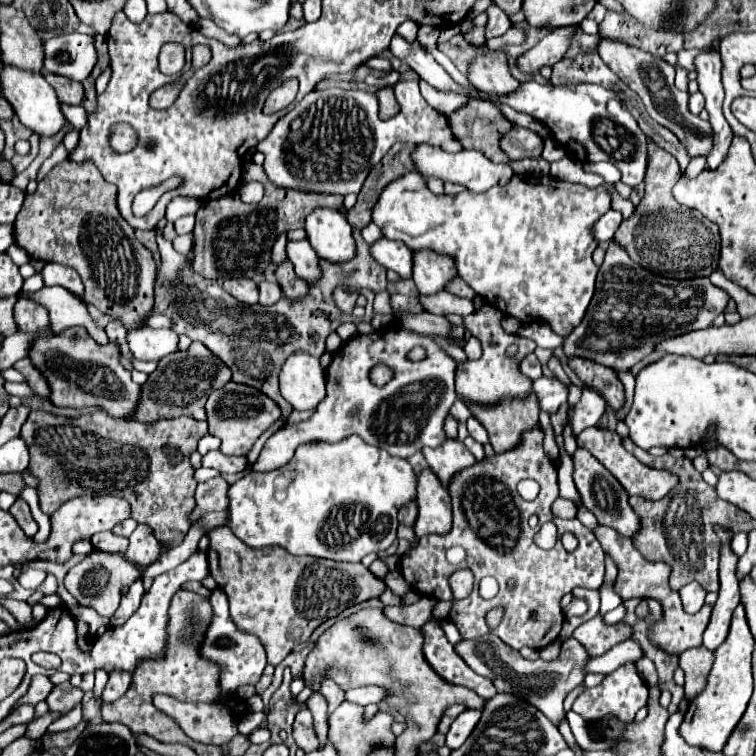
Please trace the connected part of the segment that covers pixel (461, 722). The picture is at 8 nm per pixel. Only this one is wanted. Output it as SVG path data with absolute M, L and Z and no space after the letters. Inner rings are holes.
M465 710L465 712L461 712L455 718L455 722L451 724L449 732L447 732L447 746L451 750L459 748L465 742L465 738L473 732L479 718L481 718L481 710Z

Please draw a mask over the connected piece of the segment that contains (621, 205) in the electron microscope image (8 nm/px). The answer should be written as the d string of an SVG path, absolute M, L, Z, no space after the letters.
M609 186L609 188L611 188L611 194L613 194L613 210L621 212L621 214L623 214L623 219L629 218L629 216L633 214L635 206L631 204L631 200L623 200L623 198L613 190L613 186Z

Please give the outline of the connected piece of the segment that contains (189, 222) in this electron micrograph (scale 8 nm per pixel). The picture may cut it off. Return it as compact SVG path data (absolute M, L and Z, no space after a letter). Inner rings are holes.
M189 214L189 216L183 216L175 222L175 232L177 234L187 234L187 232L193 230L193 226L195 226L195 216Z

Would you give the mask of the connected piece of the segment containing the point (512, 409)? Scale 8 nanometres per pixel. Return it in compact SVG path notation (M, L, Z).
M531 394L527 402L509 400L503 408L471 408L471 412L485 426L489 442L499 454L517 448L525 432L539 428L539 406L535 394Z

